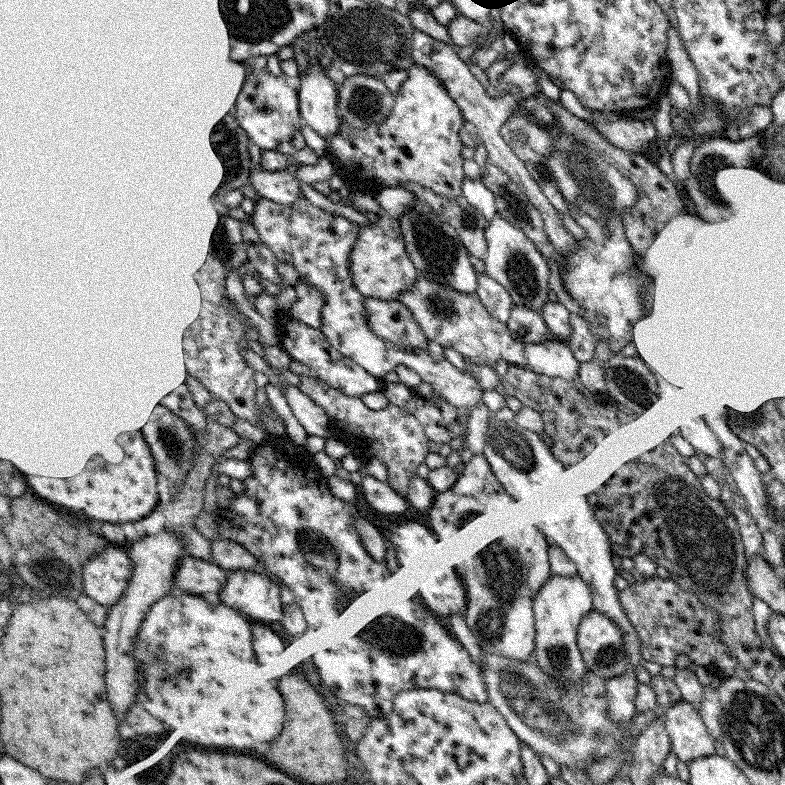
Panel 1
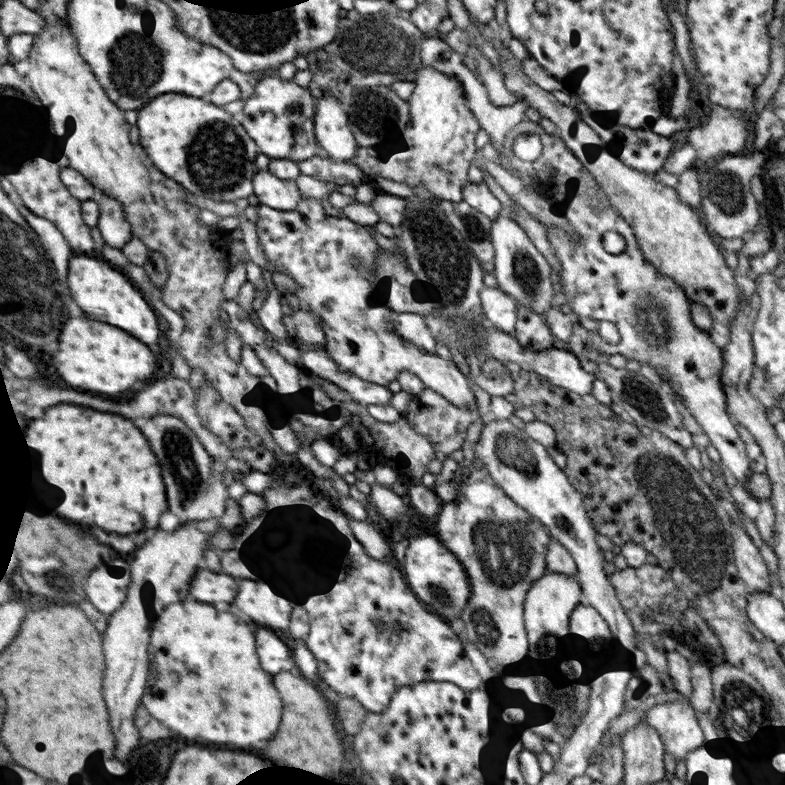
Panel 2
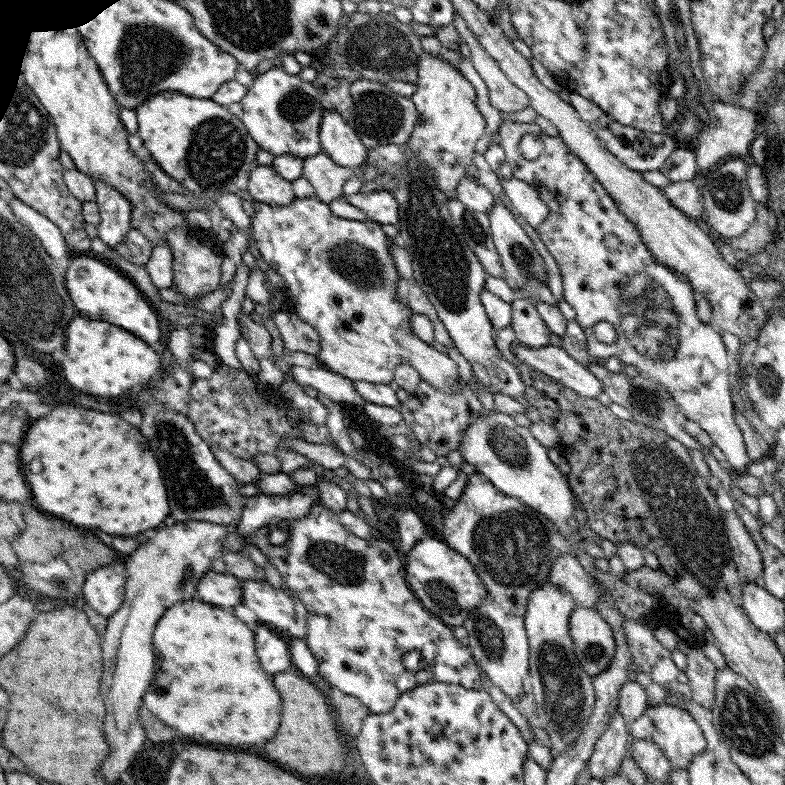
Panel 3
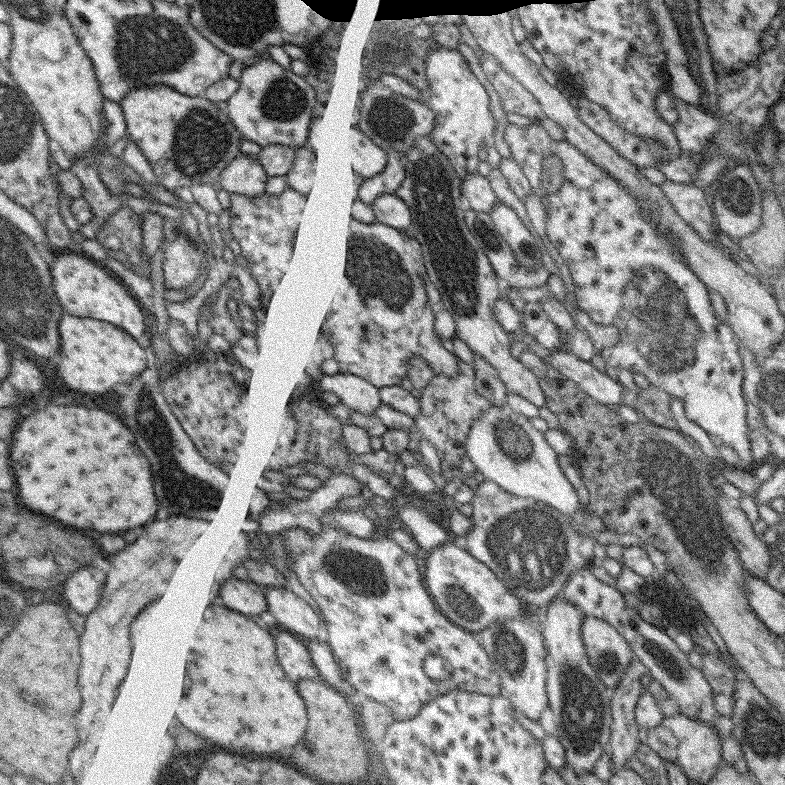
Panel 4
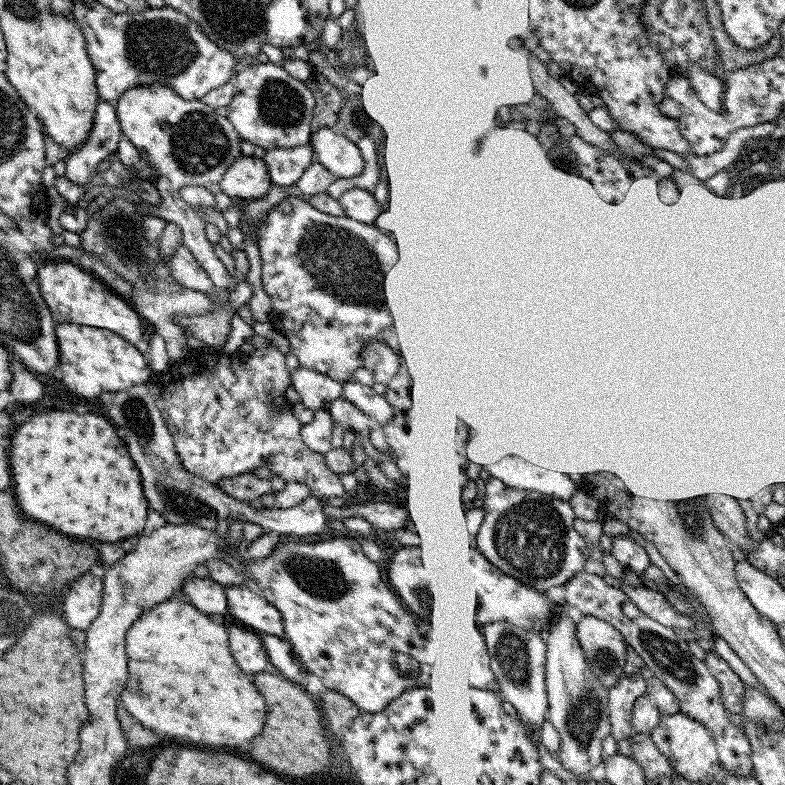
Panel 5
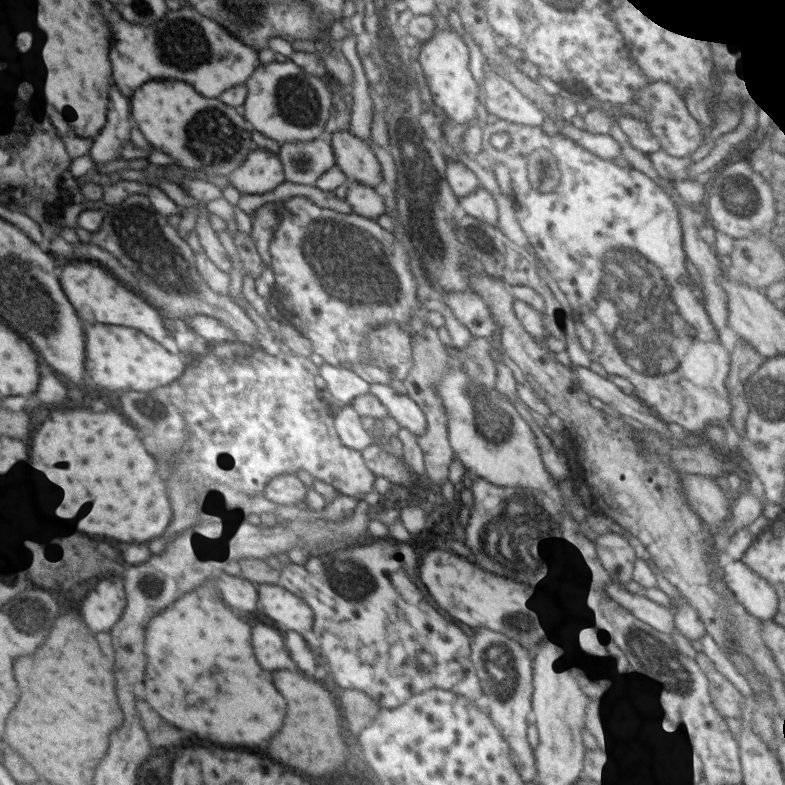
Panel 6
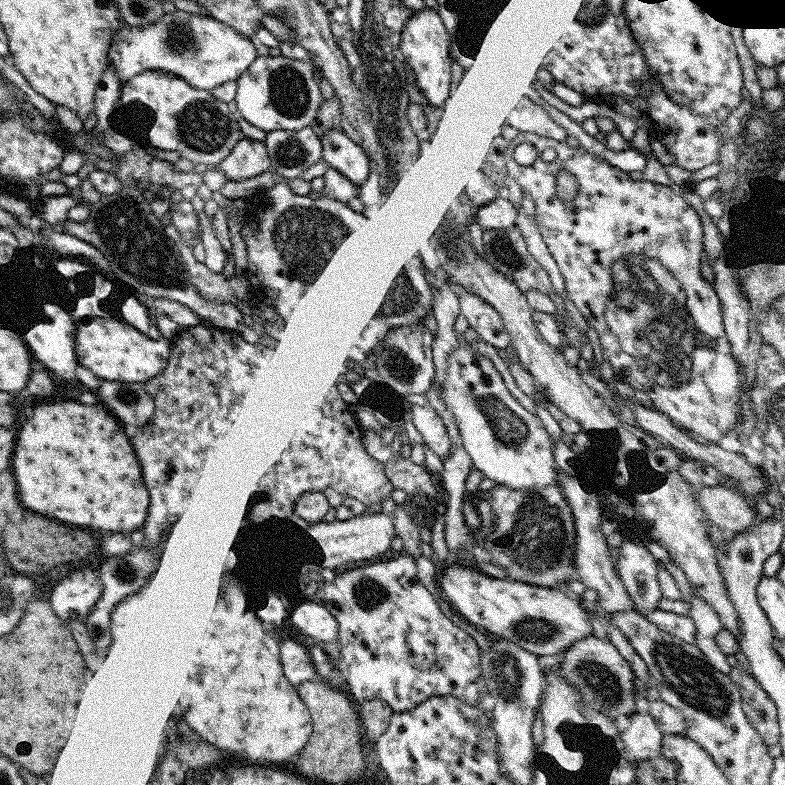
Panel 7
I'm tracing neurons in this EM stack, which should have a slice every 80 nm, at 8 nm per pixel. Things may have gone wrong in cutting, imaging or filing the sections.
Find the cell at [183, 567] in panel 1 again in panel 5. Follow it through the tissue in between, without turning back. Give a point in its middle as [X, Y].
[207, 596]

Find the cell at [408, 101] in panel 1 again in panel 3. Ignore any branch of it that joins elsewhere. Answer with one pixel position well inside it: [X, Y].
[449, 124]

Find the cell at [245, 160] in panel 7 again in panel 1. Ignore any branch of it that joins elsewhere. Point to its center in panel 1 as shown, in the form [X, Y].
[279, 187]

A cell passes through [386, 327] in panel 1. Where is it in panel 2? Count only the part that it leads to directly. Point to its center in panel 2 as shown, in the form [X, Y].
[411, 327]

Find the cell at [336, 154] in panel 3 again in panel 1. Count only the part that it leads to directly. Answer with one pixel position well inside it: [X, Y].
[320, 108]

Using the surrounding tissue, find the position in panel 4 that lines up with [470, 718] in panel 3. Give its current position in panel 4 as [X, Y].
[489, 724]

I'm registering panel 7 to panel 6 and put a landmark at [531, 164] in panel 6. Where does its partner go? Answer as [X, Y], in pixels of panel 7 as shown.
[554, 177]

